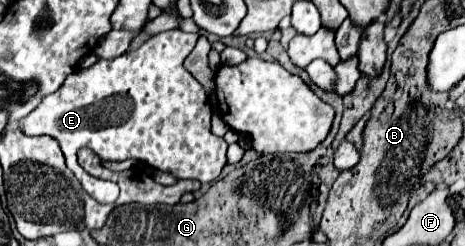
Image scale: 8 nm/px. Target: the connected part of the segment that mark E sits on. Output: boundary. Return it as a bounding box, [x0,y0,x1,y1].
[18,29,228,203]

